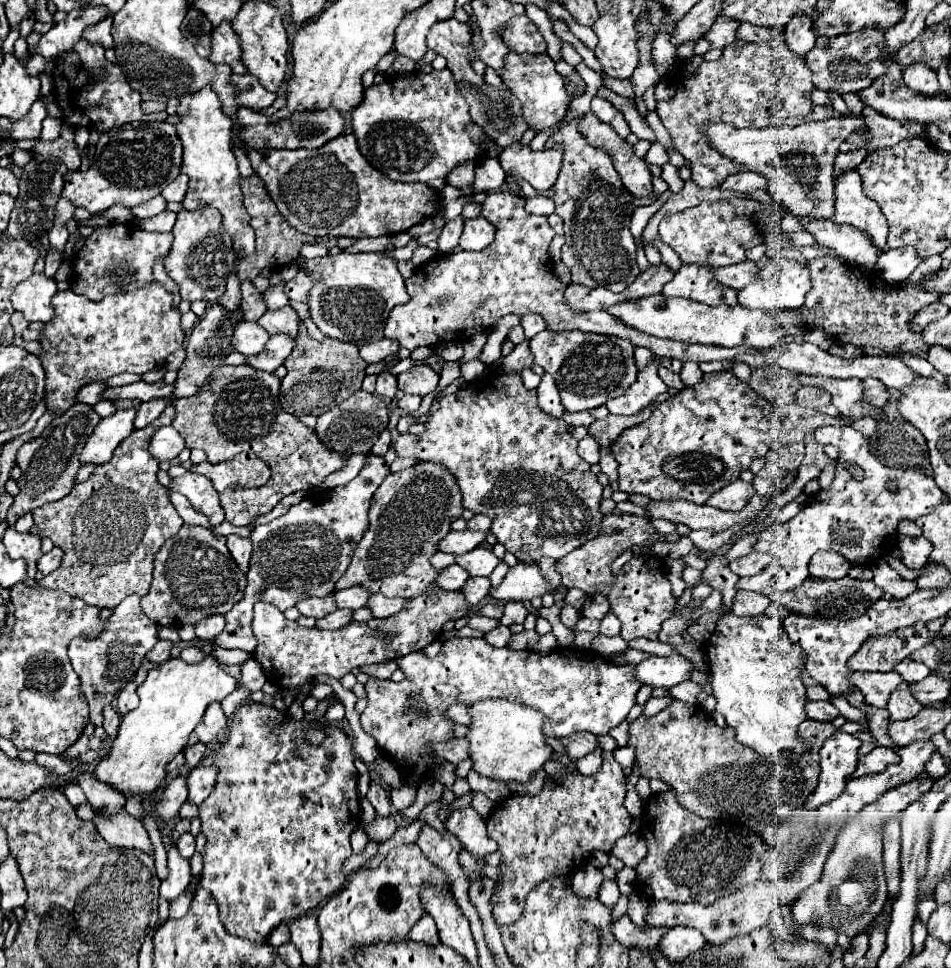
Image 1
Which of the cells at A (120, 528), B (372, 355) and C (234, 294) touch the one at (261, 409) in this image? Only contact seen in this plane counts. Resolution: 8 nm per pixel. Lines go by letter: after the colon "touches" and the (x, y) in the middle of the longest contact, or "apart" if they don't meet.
A: touches (174, 414)
B: apart
C: apart

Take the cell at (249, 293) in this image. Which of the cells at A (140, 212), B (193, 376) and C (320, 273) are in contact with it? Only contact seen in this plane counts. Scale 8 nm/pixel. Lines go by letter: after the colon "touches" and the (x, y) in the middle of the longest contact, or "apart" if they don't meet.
A: apart
B: touches (243, 312)
C: apart

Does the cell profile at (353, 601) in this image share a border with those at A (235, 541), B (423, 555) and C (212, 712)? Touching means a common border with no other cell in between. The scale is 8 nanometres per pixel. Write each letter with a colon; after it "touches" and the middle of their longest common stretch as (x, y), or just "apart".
A: apart
B: touches (355, 585)
C: apart

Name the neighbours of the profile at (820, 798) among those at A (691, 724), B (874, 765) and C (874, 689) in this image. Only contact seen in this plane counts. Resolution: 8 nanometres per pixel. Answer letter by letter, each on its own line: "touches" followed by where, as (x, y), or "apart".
A: touches (819, 765)
B: touches (856, 766)
C: apart

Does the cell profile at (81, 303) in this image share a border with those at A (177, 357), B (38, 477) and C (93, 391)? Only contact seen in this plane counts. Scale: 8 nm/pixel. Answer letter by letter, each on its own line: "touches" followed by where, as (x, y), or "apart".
A: touches (171, 353)
B: touches (66, 409)
C: touches (84, 385)

